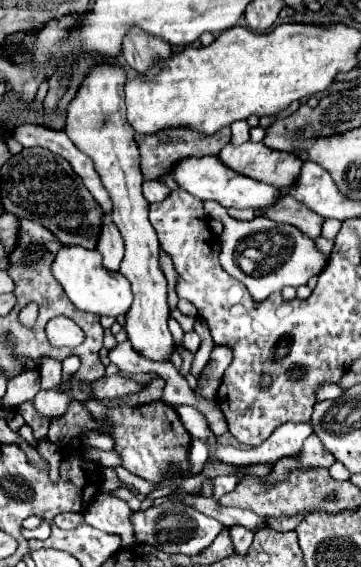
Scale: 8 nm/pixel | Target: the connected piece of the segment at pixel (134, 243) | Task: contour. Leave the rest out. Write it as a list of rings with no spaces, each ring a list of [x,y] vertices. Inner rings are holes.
[[[96,62],[82,80],[78,94],[68,104],[68,118],[64,130],[68,138],[76,144],[76,148],[94,160],[96,172],[100,174],[102,184],[112,196],[112,222],[118,226],[126,244],[120,272],[128,278],[134,292],[134,302],[126,314],[124,328],[134,348],[142,356],[158,362],[168,360],[168,354],[174,348],[172,334],[168,330],[168,282],[160,268],[160,244],[148,220],[148,202],[142,196],[140,152],[134,142],[134,132],[132,128],[128,128],[124,116],[124,82],[126,70],[122,66],[112,62]]]

